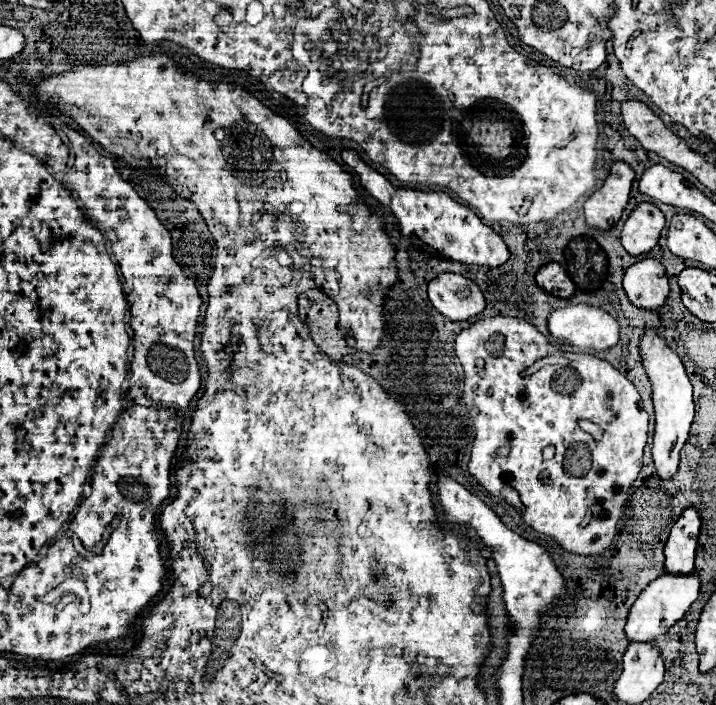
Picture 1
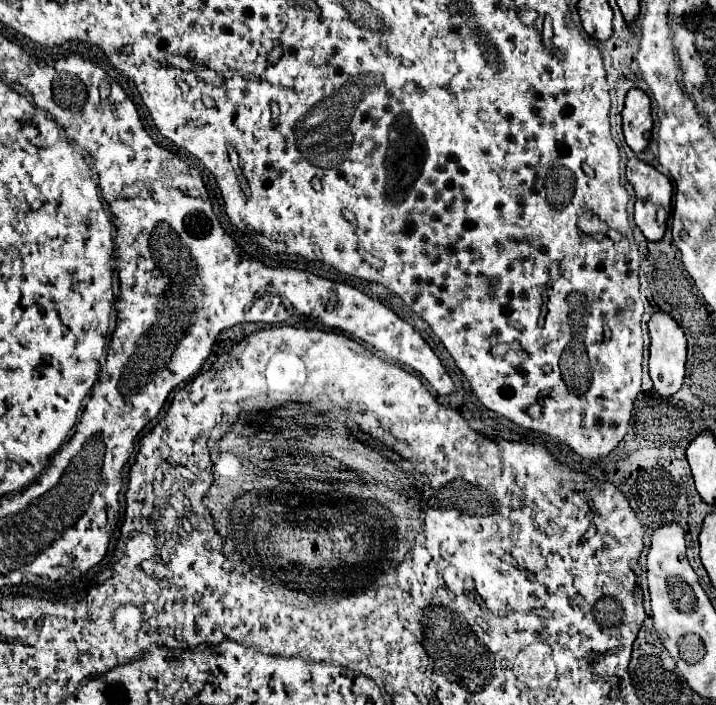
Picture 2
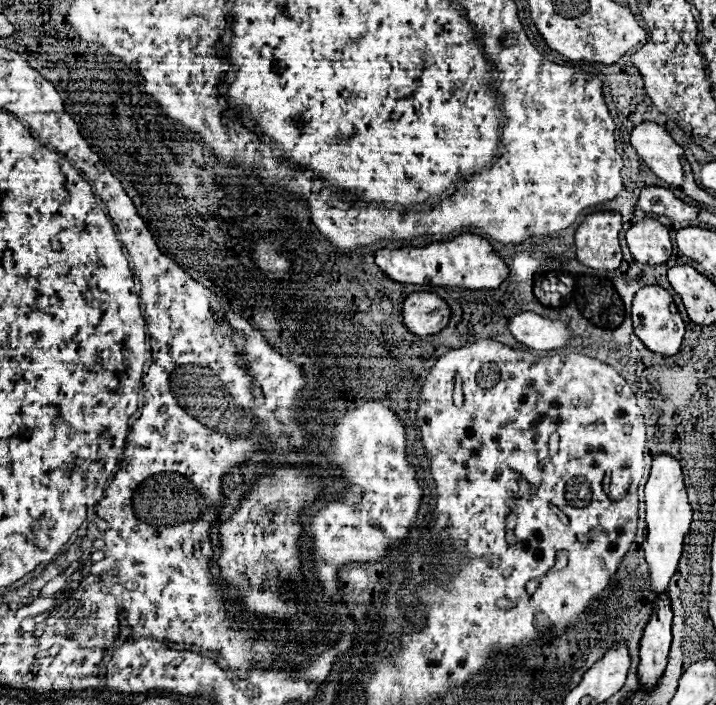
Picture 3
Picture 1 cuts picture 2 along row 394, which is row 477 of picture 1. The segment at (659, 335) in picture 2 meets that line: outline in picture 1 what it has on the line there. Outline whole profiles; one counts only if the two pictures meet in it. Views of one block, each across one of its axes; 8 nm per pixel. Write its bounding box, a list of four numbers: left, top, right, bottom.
[640,328,694,480]

